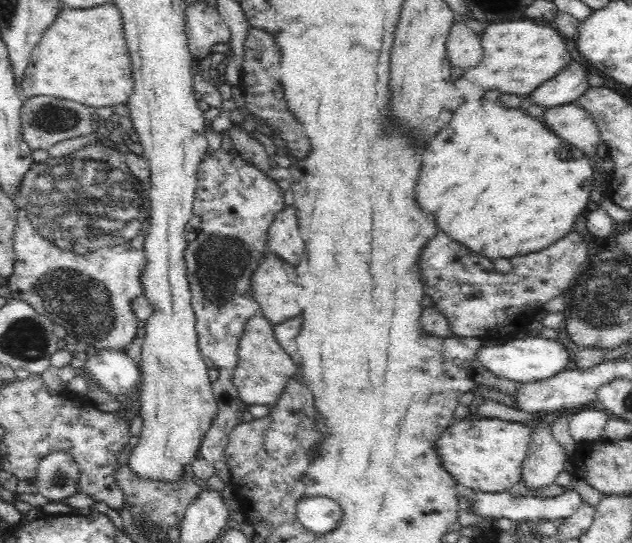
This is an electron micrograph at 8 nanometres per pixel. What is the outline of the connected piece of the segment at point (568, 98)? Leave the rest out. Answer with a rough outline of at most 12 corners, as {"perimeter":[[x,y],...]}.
{"perimeter":[[572,59],[532,92],[542,107],[576,103],[592,86],[590,70]]}

